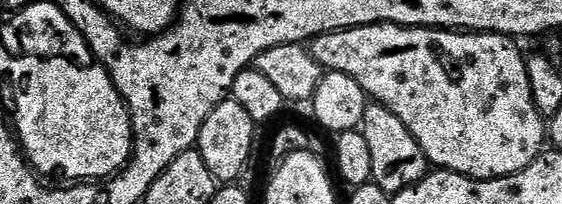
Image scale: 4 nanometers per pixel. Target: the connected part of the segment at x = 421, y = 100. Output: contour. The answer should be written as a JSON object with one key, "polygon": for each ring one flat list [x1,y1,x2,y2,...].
{"polygon":[[394,24,330,32,310,43,312,55,321,68,354,76,369,99,390,108,402,124,406,124,433,167,453,170,467,178,505,178,517,174,539,158,545,149,546,118,532,95,525,51,516,46,519,46,517,39,501,34,429,30]]}

